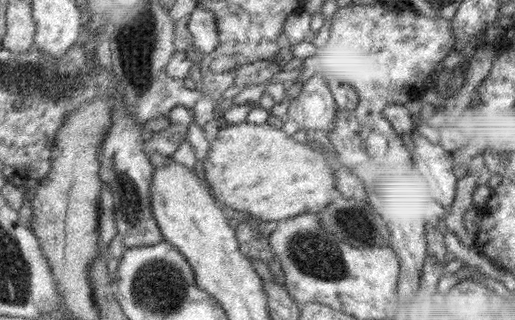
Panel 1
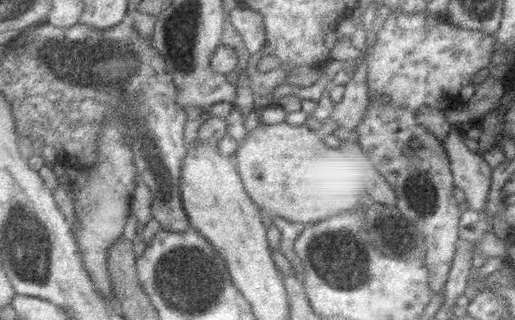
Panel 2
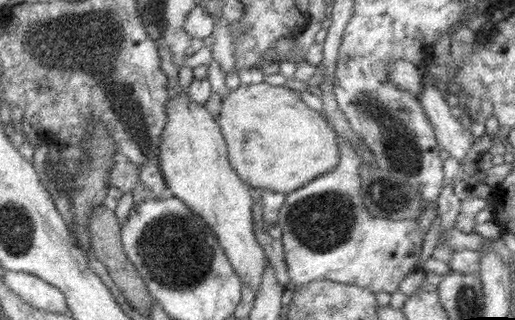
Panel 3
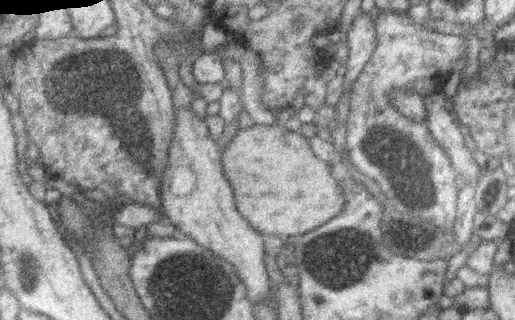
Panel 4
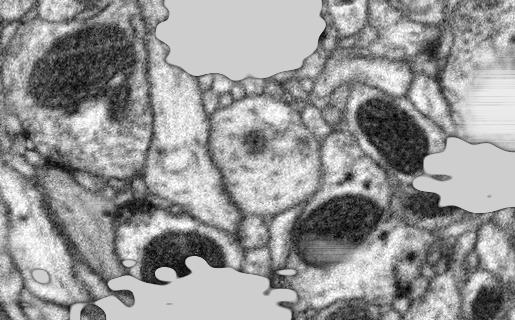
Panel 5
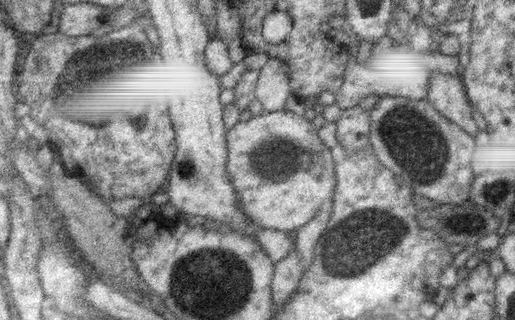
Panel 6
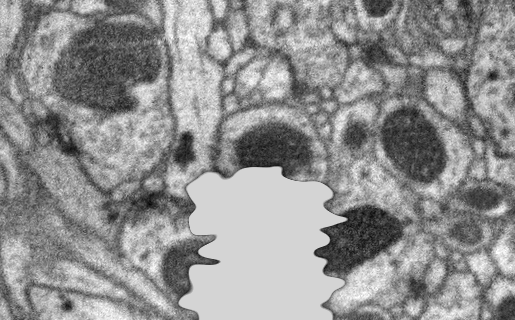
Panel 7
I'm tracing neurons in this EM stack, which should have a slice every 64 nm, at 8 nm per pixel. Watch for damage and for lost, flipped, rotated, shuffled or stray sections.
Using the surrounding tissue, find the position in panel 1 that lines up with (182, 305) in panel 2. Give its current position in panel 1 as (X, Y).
(154, 313)

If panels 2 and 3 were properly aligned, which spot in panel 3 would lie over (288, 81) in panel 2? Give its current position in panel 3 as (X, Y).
(265, 45)

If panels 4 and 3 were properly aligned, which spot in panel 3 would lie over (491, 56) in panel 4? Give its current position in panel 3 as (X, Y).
(478, 15)

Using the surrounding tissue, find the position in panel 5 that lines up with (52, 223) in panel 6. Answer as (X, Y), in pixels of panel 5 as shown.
(30, 201)

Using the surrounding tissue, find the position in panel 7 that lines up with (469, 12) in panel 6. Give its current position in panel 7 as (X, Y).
(477, 18)

